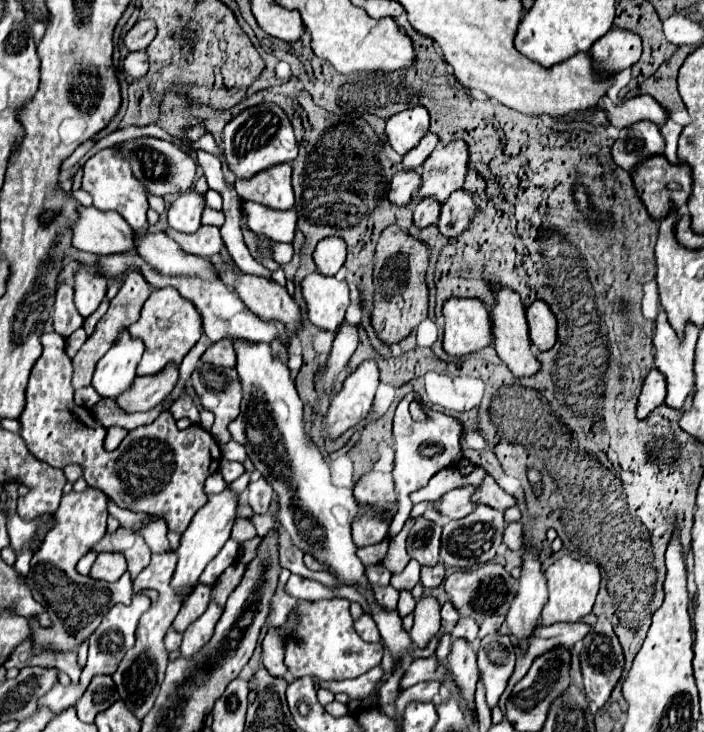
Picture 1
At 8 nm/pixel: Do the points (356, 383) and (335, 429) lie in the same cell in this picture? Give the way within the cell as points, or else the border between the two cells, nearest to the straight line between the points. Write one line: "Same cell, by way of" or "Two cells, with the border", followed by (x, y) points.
Same cell, by way of (346, 406)

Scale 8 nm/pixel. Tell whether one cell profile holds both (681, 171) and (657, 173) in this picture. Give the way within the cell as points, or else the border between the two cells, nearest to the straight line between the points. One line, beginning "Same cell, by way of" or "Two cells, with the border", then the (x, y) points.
Same cell, by way of (666, 179)

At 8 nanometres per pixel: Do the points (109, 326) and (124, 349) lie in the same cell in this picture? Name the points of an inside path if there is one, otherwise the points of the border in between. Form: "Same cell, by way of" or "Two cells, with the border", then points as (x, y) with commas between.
Two cells, with the border (92, 386), (92, 377), (97, 362), (99, 362), (99, 360), (105, 354), (107, 354), (107, 352), (118, 342), (121, 332), (124, 329), (128, 329)

